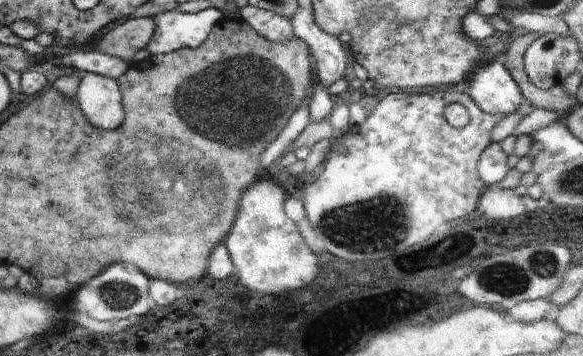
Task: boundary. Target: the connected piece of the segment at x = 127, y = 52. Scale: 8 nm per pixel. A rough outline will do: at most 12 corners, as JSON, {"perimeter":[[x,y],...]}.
{"perimeter":[[125,18],[102,50],[132,64],[154,36],[152,18]]}

